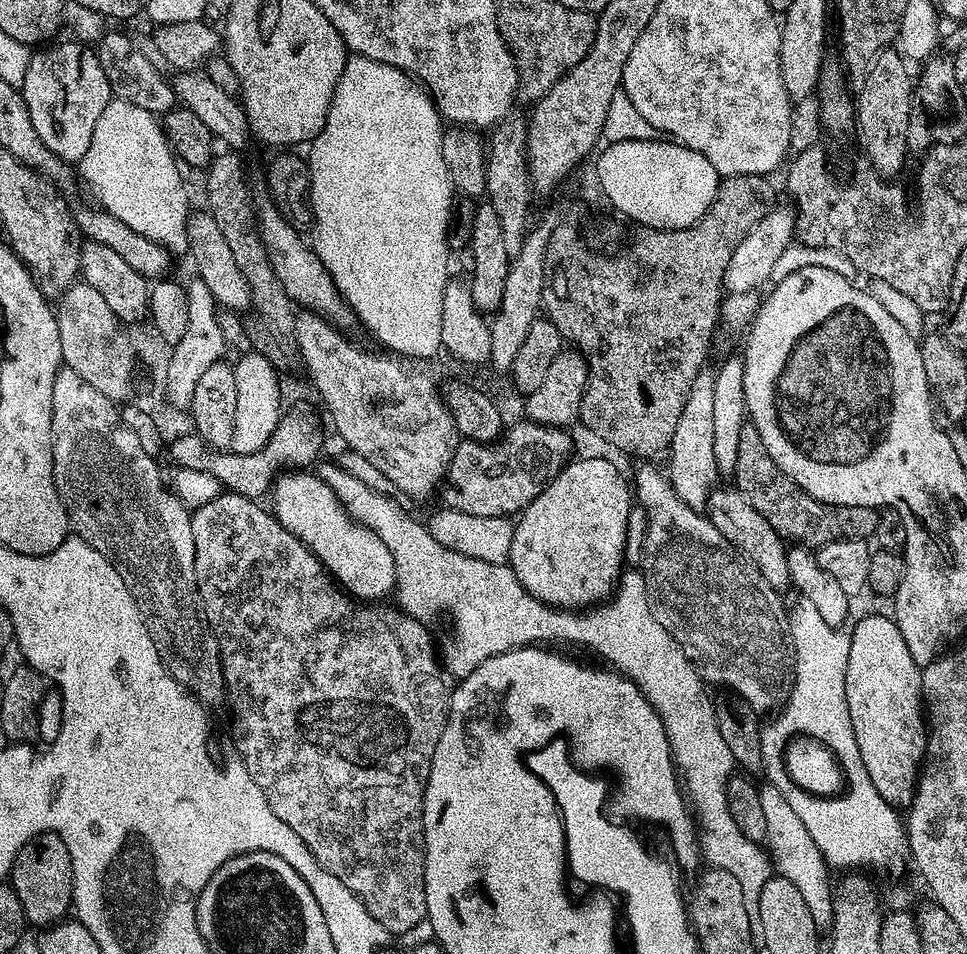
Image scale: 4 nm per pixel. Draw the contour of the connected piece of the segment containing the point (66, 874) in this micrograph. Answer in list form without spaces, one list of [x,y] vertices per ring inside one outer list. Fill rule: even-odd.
[[[46,830],[20,847],[12,863],[10,883],[14,894],[18,894],[22,902],[25,921],[31,927],[33,924],[36,930],[59,924],[69,915],[73,907],[72,859],[70,850],[66,850],[66,840],[61,838],[59,832]]]

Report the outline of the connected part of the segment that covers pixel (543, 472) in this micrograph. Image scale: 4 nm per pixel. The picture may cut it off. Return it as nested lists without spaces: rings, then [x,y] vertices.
[[[520,418],[520,421],[516,425],[509,427],[507,431],[501,435],[500,439],[493,440],[489,444],[479,444],[473,440],[461,439],[457,443],[456,449],[454,450],[454,458],[450,462],[448,467],[448,473],[444,475],[444,483],[442,485],[442,496],[444,492],[444,508],[452,509],[454,511],[462,511],[464,514],[474,514],[474,515],[490,515],[490,516],[505,516],[505,517],[515,517],[517,514],[524,511],[528,507],[528,504],[534,498],[538,498],[538,494],[547,484],[549,484],[554,477],[556,477],[561,468],[568,463],[570,457],[573,455],[572,452],[572,440],[567,435],[569,434],[563,428],[551,428],[545,424],[535,424],[534,421],[527,418]]]

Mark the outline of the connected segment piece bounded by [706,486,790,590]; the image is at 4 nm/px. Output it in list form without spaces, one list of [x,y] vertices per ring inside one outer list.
[[[735,486],[728,488],[713,487],[706,507],[706,515],[709,520],[718,526],[722,535],[735,546],[741,554],[766,578],[766,582],[774,589],[784,590],[790,584],[788,577],[788,554],[785,541],[776,533],[774,526],[746,502],[746,498]]]

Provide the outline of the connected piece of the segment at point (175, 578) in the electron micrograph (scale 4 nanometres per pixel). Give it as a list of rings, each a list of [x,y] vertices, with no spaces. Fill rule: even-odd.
[[[64,366],[56,373],[54,394],[52,395],[52,473],[54,474],[56,489],[64,503],[64,511],[68,513],[68,524],[71,531],[73,528],[80,535],[77,537],[83,543],[89,544],[94,552],[103,554],[114,566],[114,570],[118,570],[122,582],[128,587],[133,598],[136,599],[136,607],[140,609],[140,615],[144,618],[146,630],[150,634],[150,638],[158,650],[158,658],[162,658],[166,670],[201,704],[213,706],[212,704],[221,703],[223,705],[226,700],[226,685],[222,662],[220,661],[220,641],[213,636],[211,628],[208,627],[208,619],[204,617],[204,606],[200,599],[200,591],[196,585],[196,571],[194,570],[196,551],[194,550],[194,534],[192,533],[192,518],[189,509],[185,508],[183,502],[178,499],[175,492],[166,483],[165,477],[164,480],[160,477],[160,468],[156,465],[158,463],[157,457],[146,454],[146,450],[142,450],[142,442],[138,442],[134,430],[130,430],[130,426],[126,426],[122,422],[120,413],[121,409],[117,407],[113,400],[106,398],[106,394],[94,390],[94,386],[90,386],[90,382],[86,382],[74,370]]]

